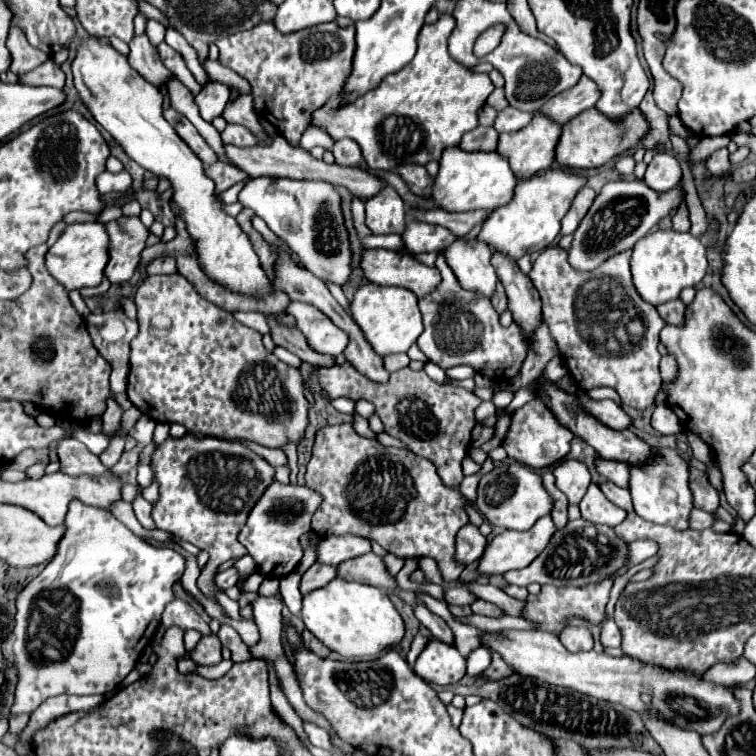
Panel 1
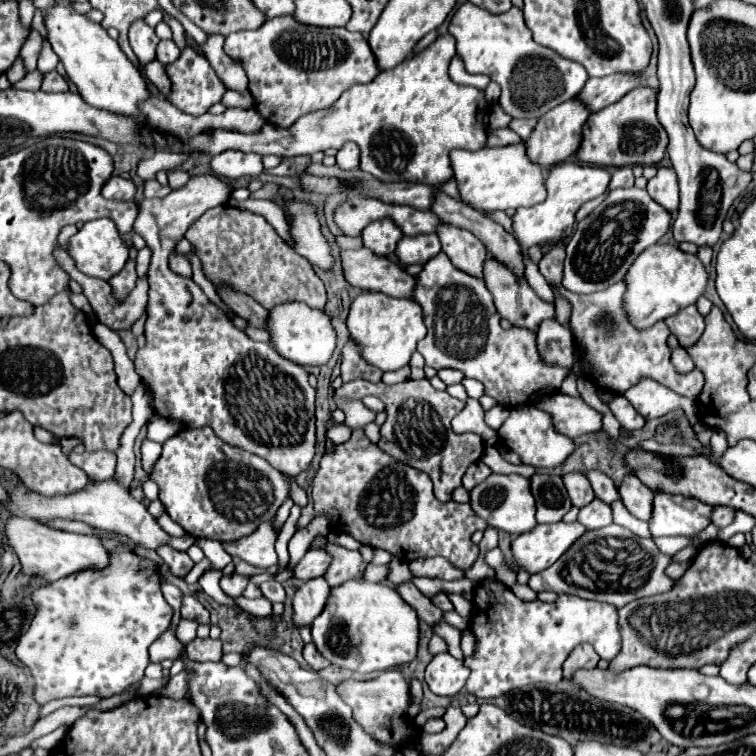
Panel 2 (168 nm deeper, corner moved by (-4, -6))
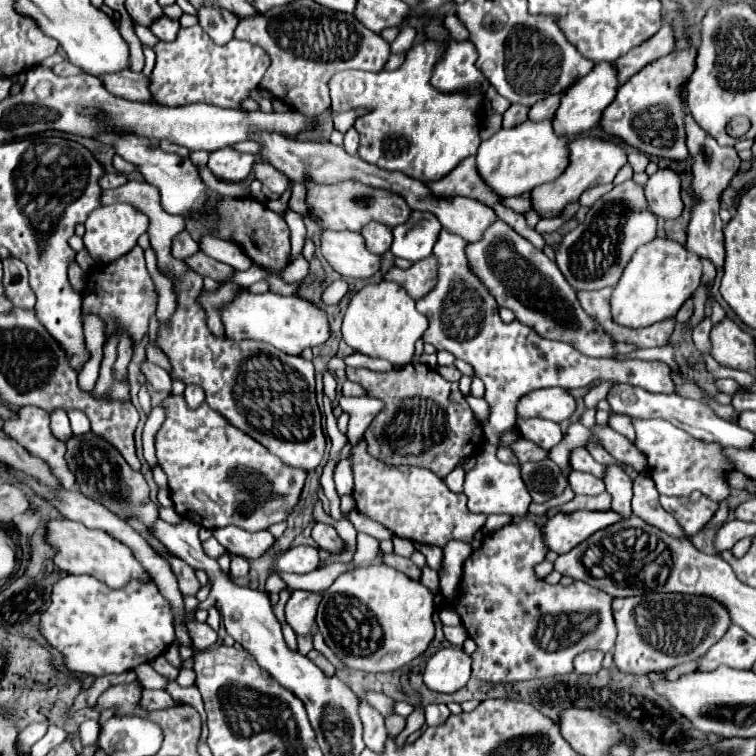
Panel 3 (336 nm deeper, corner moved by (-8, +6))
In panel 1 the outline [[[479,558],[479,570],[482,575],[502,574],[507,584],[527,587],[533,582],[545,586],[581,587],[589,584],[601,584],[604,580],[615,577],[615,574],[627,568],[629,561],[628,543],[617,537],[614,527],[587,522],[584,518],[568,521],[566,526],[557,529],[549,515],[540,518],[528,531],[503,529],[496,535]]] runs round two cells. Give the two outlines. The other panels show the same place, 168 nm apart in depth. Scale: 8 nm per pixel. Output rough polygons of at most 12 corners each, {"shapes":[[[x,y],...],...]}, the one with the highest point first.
{"shapes":[[[557,528],[503,529],[479,558],[482,575],[530,566]],[[568,521],[504,573],[527,587],[601,584],[627,568],[614,527]]]}

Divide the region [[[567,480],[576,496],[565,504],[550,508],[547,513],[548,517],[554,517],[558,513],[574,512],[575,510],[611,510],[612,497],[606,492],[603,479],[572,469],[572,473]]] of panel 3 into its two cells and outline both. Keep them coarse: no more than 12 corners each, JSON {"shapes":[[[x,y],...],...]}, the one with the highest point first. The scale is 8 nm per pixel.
{"shapes":[[[572,469],[567,480],[576,495],[606,491],[603,479]],[[608,492],[576,495],[573,500],[550,508],[547,516],[575,510],[611,510]]]}

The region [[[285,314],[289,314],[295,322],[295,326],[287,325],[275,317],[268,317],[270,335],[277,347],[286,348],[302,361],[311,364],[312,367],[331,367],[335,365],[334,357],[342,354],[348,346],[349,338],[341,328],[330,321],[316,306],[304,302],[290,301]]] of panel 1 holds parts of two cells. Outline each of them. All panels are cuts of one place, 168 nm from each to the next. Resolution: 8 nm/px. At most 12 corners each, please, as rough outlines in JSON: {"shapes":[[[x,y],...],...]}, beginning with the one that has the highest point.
{"shapes":[[[290,301],[293,318],[308,346],[333,357],[349,338],[316,306]],[[268,317],[277,347],[314,368],[335,365],[333,356],[308,346],[296,325]]]}

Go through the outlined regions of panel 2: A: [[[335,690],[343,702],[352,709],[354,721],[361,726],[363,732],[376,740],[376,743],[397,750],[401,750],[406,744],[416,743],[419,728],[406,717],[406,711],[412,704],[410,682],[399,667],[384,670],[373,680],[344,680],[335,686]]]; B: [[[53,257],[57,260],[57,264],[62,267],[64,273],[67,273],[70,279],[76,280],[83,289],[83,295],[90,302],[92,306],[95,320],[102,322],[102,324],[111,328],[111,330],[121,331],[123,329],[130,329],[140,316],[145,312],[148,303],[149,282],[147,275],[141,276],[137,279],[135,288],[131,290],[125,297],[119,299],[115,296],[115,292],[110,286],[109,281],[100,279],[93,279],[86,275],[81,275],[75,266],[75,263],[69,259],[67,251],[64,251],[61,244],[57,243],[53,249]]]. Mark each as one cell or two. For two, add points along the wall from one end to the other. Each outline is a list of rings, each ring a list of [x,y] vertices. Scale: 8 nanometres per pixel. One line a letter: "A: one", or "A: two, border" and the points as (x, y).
A: one
B: one

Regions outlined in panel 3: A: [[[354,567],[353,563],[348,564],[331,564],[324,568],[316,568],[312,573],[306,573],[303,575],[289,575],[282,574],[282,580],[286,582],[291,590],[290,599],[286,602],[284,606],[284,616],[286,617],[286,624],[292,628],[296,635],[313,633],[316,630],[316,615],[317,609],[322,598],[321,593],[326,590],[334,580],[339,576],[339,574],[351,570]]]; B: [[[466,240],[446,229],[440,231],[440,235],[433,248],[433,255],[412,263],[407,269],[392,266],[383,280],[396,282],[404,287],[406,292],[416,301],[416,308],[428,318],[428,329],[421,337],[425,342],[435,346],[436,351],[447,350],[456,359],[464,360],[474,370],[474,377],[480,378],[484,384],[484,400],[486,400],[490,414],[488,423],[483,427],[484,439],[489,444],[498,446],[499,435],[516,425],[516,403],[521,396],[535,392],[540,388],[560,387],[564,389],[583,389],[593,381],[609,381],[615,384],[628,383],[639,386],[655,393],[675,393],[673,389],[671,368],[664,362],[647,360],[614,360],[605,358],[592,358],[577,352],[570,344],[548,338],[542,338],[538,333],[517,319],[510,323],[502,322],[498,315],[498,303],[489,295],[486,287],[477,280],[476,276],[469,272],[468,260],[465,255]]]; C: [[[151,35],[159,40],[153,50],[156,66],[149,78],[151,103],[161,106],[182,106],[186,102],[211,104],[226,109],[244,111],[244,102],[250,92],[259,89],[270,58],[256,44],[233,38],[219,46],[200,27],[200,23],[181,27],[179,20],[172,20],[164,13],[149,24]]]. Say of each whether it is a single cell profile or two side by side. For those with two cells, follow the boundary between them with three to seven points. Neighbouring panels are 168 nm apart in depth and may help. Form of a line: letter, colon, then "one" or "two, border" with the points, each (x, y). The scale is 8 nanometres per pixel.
A: two, border (291, 591), (299, 588), (312, 591), (319, 590), (321, 592)
B: two, border (432, 255), (438, 261), (436, 285), (416, 301)
C: two, border (180, 26), (171, 41), (159, 41)

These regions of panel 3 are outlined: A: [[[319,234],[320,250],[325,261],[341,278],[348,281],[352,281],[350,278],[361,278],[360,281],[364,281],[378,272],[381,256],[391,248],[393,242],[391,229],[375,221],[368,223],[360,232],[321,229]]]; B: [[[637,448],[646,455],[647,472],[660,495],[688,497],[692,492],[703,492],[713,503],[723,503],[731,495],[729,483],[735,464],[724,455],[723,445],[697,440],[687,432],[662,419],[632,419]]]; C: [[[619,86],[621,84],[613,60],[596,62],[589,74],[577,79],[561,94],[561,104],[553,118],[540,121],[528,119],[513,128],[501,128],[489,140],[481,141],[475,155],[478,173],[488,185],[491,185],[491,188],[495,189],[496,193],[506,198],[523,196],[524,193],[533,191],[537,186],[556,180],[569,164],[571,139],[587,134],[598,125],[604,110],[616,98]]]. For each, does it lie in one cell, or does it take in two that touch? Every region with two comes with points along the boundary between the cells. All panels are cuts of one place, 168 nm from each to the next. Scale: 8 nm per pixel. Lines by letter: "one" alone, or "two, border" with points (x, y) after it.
A: two, border (359, 232), (365, 248), (373, 254), (380, 256)
B: one
C: two, border (553, 118), (552, 125), (554, 130), (571, 138)

